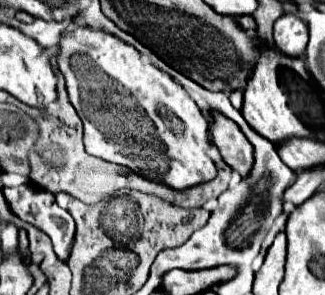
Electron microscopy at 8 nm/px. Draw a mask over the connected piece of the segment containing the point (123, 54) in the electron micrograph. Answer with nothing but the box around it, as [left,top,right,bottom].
[57,24,217,190]

